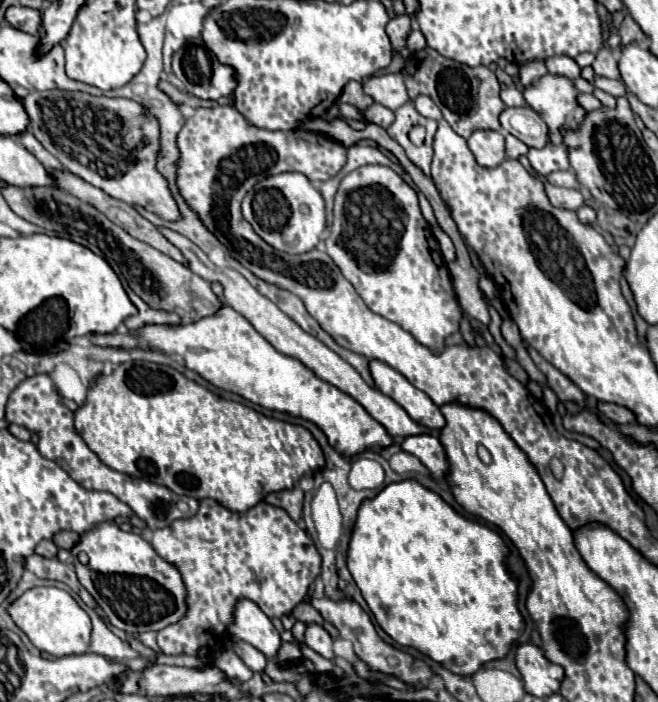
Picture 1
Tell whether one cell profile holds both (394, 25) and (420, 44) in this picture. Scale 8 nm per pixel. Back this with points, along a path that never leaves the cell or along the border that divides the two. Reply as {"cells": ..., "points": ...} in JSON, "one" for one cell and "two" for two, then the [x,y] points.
{"cells":"two","points":[[411,53],[411,50],[407,47],[407,41],[411,29],[413,27]]}

